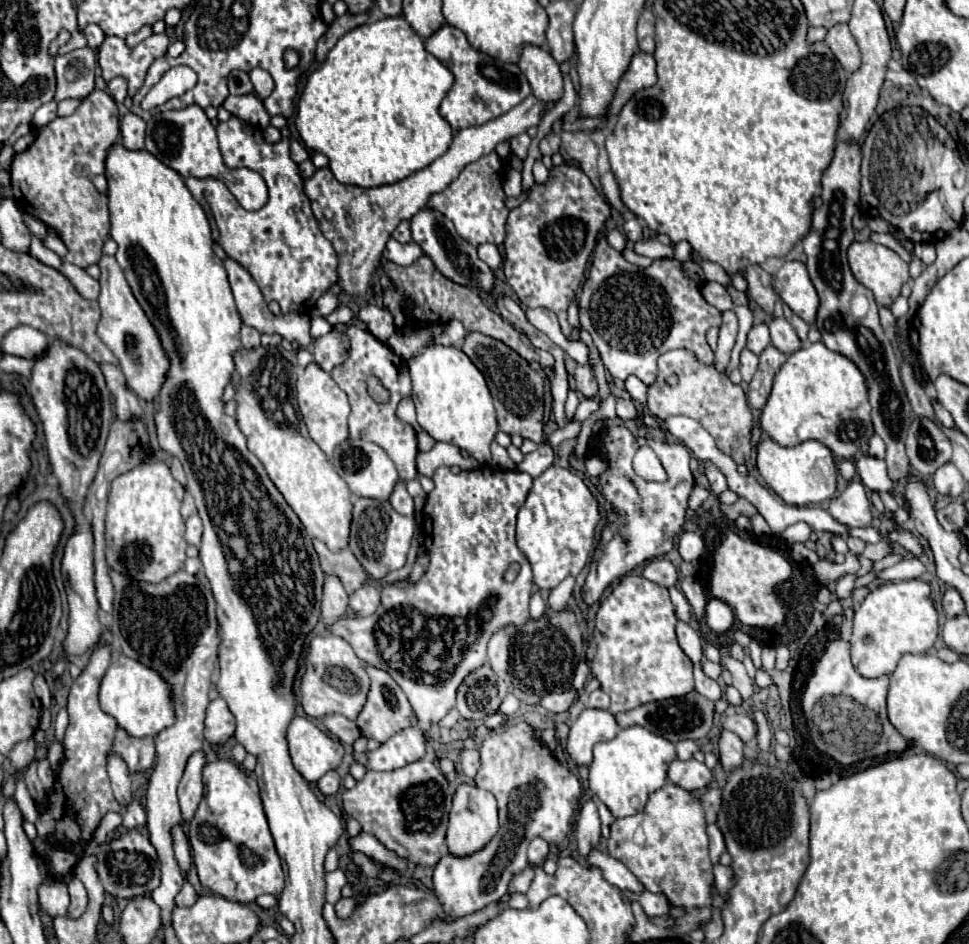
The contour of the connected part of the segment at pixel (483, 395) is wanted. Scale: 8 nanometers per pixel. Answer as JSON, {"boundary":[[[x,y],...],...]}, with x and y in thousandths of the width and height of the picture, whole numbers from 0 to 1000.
{"boundary":[[[443,365],[422,382],[422,395],[426,404],[430,448],[447,461],[449,467],[472,471],[496,493],[507,493],[505,471],[513,459],[513,438],[498,395],[486,380],[472,368]]]}

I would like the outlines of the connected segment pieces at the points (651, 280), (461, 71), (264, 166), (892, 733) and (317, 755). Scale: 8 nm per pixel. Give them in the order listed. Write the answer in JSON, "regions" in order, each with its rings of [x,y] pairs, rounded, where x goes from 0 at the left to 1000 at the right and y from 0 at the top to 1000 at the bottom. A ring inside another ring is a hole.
{"regions":[[[[618,251],[608,293],[598,310],[598,340],[610,353],[612,365],[631,399],[645,404],[649,397],[657,397],[666,408],[672,408],[678,397],[678,378],[692,370],[713,370],[725,385],[736,385],[736,372],[728,361],[728,353],[732,346],[744,344],[744,329],[725,317],[721,302],[707,293],[699,274],[678,274],[672,283],[662,285],[635,266],[624,251]]],[[[457,26],[453,33],[449,33],[439,43],[439,52],[470,79],[470,88],[453,113],[455,124],[465,132],[467,141],[486,132],[498,132],[523,120],[527,113],[536,111],[548,99],[544,82],[531,67],[519,67],[503,56],[488,52],[482,39],[465,26]]],[[[243,122],[236,128],[224,132],[224,145],[230,171],[236,179],[255,177],[269,183],[278,198],[276,217],[267,224],[253,224],[232,198],[232,194],[224,190],[195,188],[191,190],[193,200],[212,224],[218,224],[226,243],[224,257],[238,274],[243,274],[261,291],[273,319],[286,319],[290,323],[290,332],[319,332],[331,310],[342,304],[342,287],[344,300],[348,298],[350,272],[329,245],[329,236],[313,202],[309,177],[298,166],[298,147],[276,151],[269,143],[269,137],[251,130],[251,126]]],[[[870,677],[856,681],[849,696],[843,700],[841,711],[835,717],[831,734],[827,738],[835,779],[843,793],[858,800],[864,808],[870,810],[913,798],[932,798],[936,793],[936,785],[924,770],[920,772],[920,766],[915,762],[915,730],[915,715],[893,719],[878,707],[876,683]]],[[[304,760],[300,764],[298,774],[296,774],[296,785],[298,785],[298,798],[302,804],[302,810],[317,827],[327,827],[337,817],[348,815],[352,804],[354,804],[354,789],[350,785],[342,783],[329,770],[325,770],[317,760]]]]}

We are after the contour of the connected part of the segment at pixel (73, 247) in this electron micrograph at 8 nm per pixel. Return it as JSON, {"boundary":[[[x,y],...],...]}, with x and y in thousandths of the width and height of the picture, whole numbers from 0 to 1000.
{"boundary":[[[98,94],[98,96],[94,96],[94,101],[90,101],[86,105],[86,109],[77,115],[75,122],[59,124],[51,132],[40,137],[38,145],[30,154],[30,158],[24,160],[24,162],[18,162],[13,166],[13,173],[11,173],[11,179],[9,179],[11,202],[13,202],[13,211],[18,213],[20,221],[24,226],[38,230],[51,243],[55,243],[69,262],[67,276],[71,276],[71,279],[75,279],[84,285],[90,285],[92,281],[96,281],[104,274],[104,262],[106,262],[106,255],[112,247],[110,207],[104,207],[96,198],[94,190],[108,181],[110,158],[117,151],[121,151],[121,147],[123,147],[123,120],[121,120],[119,107],[112,99]]]}

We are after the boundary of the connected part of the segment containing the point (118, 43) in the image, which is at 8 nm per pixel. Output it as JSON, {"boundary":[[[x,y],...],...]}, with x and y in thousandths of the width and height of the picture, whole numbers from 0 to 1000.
{"boundary":[[[158,35],[139,50],[133,50],[125,39],[108,39],[100,60],[106,73],[106,84],[112,88],[119,82],[127,82],[133,90],[133,99],[141,99],[148,90],[154,69],[172,56],[172,35]]]}

